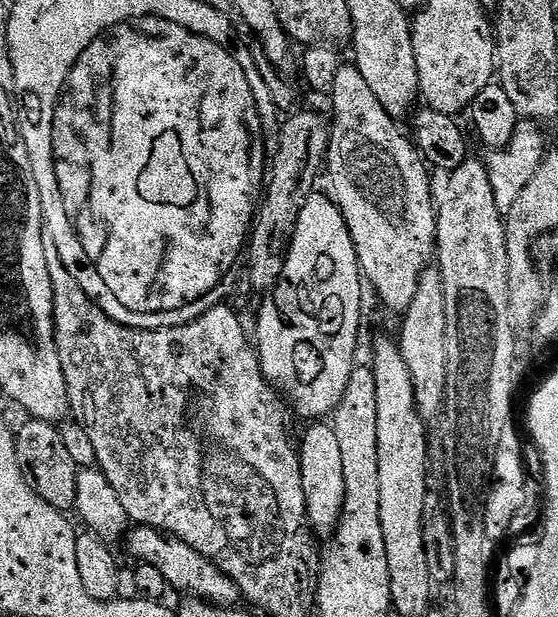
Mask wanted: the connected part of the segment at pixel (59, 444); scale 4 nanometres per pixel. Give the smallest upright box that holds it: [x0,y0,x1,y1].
[17,418,80,509]

